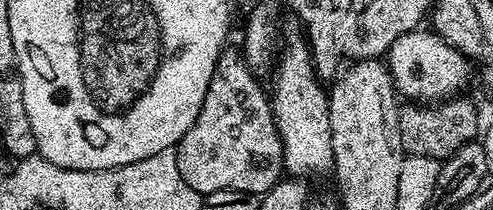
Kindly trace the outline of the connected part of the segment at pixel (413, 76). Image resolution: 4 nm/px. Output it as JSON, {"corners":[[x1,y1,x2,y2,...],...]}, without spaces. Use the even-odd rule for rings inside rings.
{"corners":[[423,31,401,34,386,54,385,63,396,93,407,102,438,102,458,97,471,80,472,61,446,44,435,31]]}

